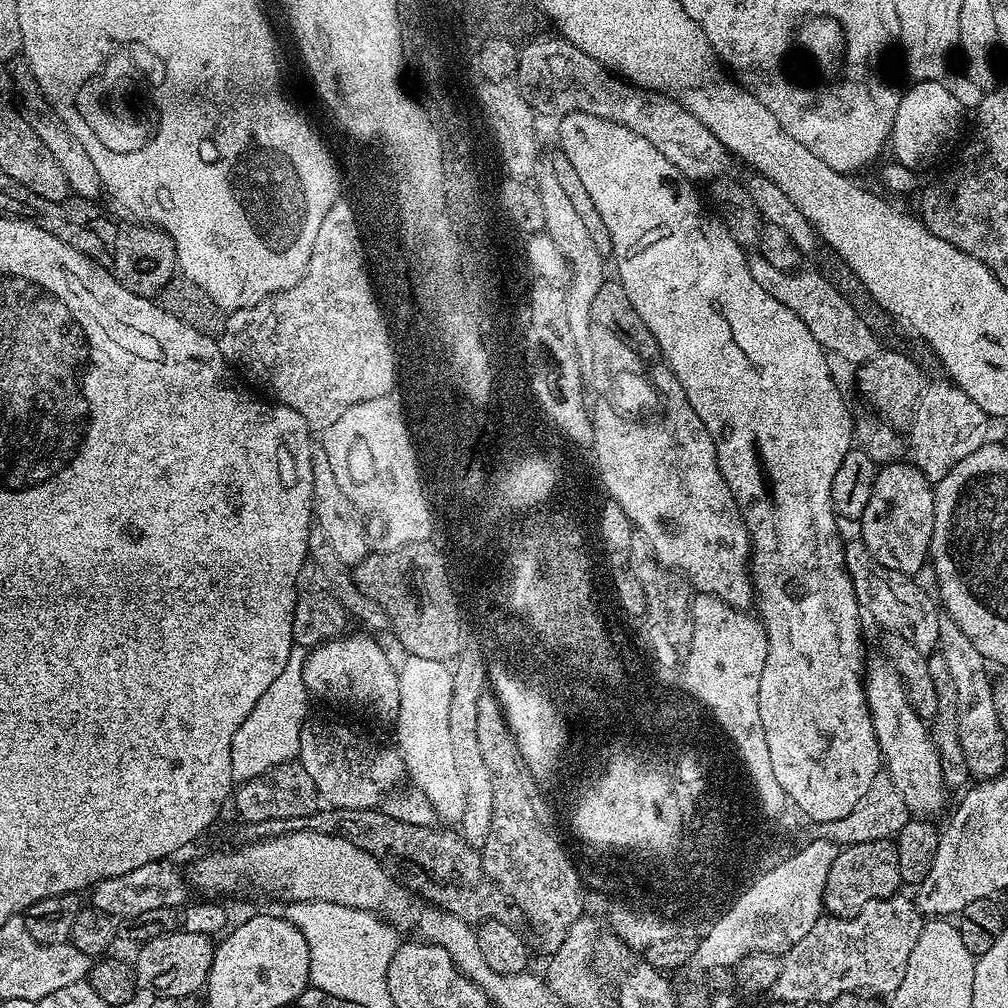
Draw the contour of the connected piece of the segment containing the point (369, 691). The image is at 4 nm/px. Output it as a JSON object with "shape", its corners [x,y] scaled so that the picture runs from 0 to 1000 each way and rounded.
{"shape":[[[353,627],[350,631],[338,629],[332,635],[309,644],[302,652],[302,676],[311,691],[318,690],[329,698],[342,698],[369,710],[392,711],[397,699],[397,668],[394,660],[389,660],[388,653],[381,648],[380,641],[372,635],[374,632],[361,627]]]}

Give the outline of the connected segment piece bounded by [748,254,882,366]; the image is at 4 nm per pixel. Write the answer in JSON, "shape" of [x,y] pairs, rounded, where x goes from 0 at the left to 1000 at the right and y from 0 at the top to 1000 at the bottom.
{"shape":[[[756,252],[742,254],[742,267],[744,272],[748,272],[748,280],[752,280],[752,284],[756,284],[760,292],[772,296],[776,304],[784,304],[784,308],[788,308],[788,312],[792,312],[792,315],[800,319],[800,327],[808,331],[811,339],[817,344],[818,350],[826,354],[834,353],[835,356],[847,361],[846,363],[854,363],[861,357],[867,356],[874,348],[874,338],[861,326],[859,319],[851,315],[847,304],[839,300],[837,290],[827,288],[821,275],[813,269],[810,269],[811,271],[798,270],[799,268],[781,270],[768,264]]]}

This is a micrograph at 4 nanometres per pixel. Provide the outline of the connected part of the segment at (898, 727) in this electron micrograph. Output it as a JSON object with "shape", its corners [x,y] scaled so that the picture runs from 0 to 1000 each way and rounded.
{"shape":[[[876,653],[862,654],[857,672],[857,688],[861,693],[863,712],[867,716],[867,728],[871,732],[876,761],[880,763],[904,807],[921,812],[926,809],[924,806],[935,805],[938,785],[936,756],[922,719],[913,713],[901,695],[891,665],[887,665],[887,661]]]}

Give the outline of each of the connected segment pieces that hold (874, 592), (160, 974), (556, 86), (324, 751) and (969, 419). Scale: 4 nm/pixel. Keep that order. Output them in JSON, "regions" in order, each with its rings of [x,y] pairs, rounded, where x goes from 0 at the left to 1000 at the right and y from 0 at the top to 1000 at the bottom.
{"regions":[[[[838,535],[836,542],[837,561],[843,569],[843,577],[847,581],[847,589],[851,593],[854,604],[860,610],[861,607],[865,610],[867,618],[882,623],[880,626],[884,630],[903,637],[907,645],[918,649],[928,648],[933,638],[931,617],[935,610],[930,596],[920,586],[914,584],[906,572],[887,565],[879,565],[879,562],[875,562],[875,558],[871,558],[867,550],[859,546],[856,536]]],[[[176,923],[161,927],[161,931],[149,931],[138,938],[139,944],[133,951],[133,963],[136,977],[140,981],[152,980],[152,985],[160,988],[184,990],[201,981],[206,975],[208,958],[212,954],[214,937],[211,930],[204,926],[188,926]]],[[[555,35],[536,36],[519,45],[514,58],[514,85],[518,97],[528,106],[529,112],[555,117],[576,111],[613,121],[637,133],[645,145],[660,154],[682,179],[705,181],[717,176],[722,167],[724,152],[718,147],[685,109],[673,105],[656,91],[646,91],[632,83],[625,83],[609,71],[598,67],[585,54],[577,54],[573,46]]],[[[307,713],[298,729],[296,756],[308,768],[322,799],[334,802],[372,802],[403,774],[401,754],[392,741],[380,742],[345,718]]],[[[922,380],[910,399],[903,426],[903,452],[920,476],[938,474],[954,454],[966,450],[981,436],[982,415],[976,405],[955,389],[949,381]]]]}

